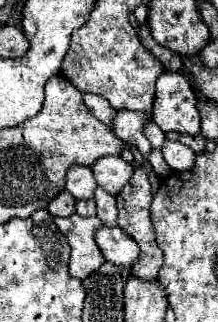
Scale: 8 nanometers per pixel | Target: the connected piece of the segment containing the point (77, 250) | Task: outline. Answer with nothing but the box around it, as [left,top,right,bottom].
[55,214,105,280]

